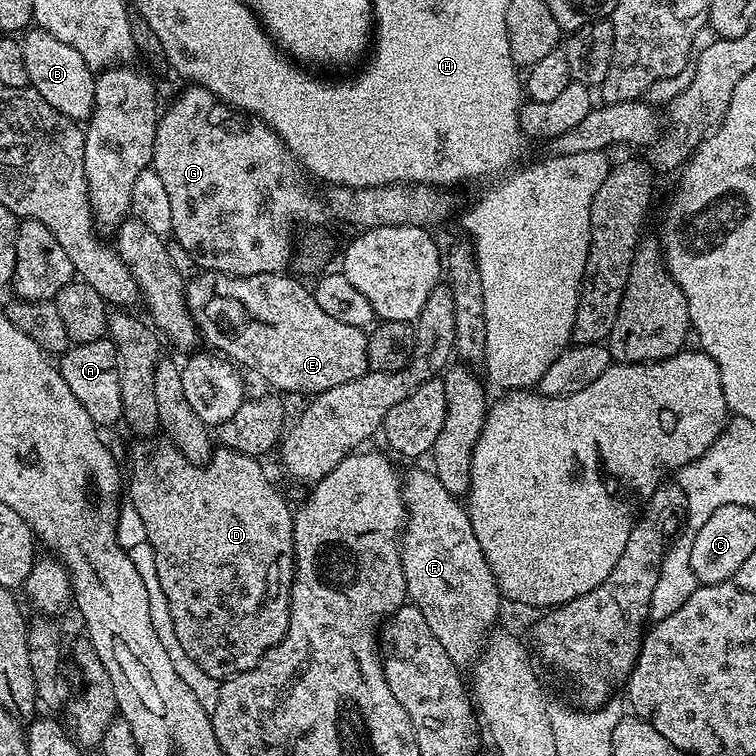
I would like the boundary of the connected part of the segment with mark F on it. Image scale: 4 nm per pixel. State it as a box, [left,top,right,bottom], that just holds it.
[399,471,500,669]

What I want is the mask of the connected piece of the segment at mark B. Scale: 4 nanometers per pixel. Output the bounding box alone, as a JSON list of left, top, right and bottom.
[23,30,96,122]

